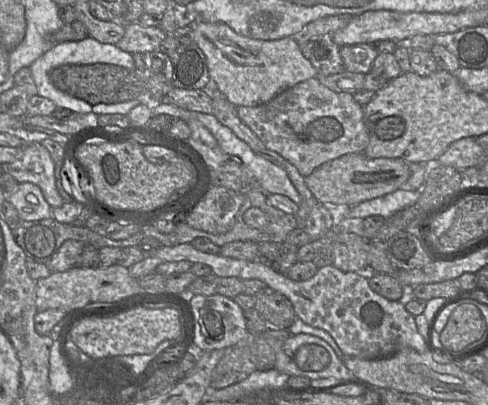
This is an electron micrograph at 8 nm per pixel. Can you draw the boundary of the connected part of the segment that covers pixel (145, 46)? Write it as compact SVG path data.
M133 22L125 24L125 34L116 46L131 54L150 53L159 50L167 36L160 27L142 27Z

